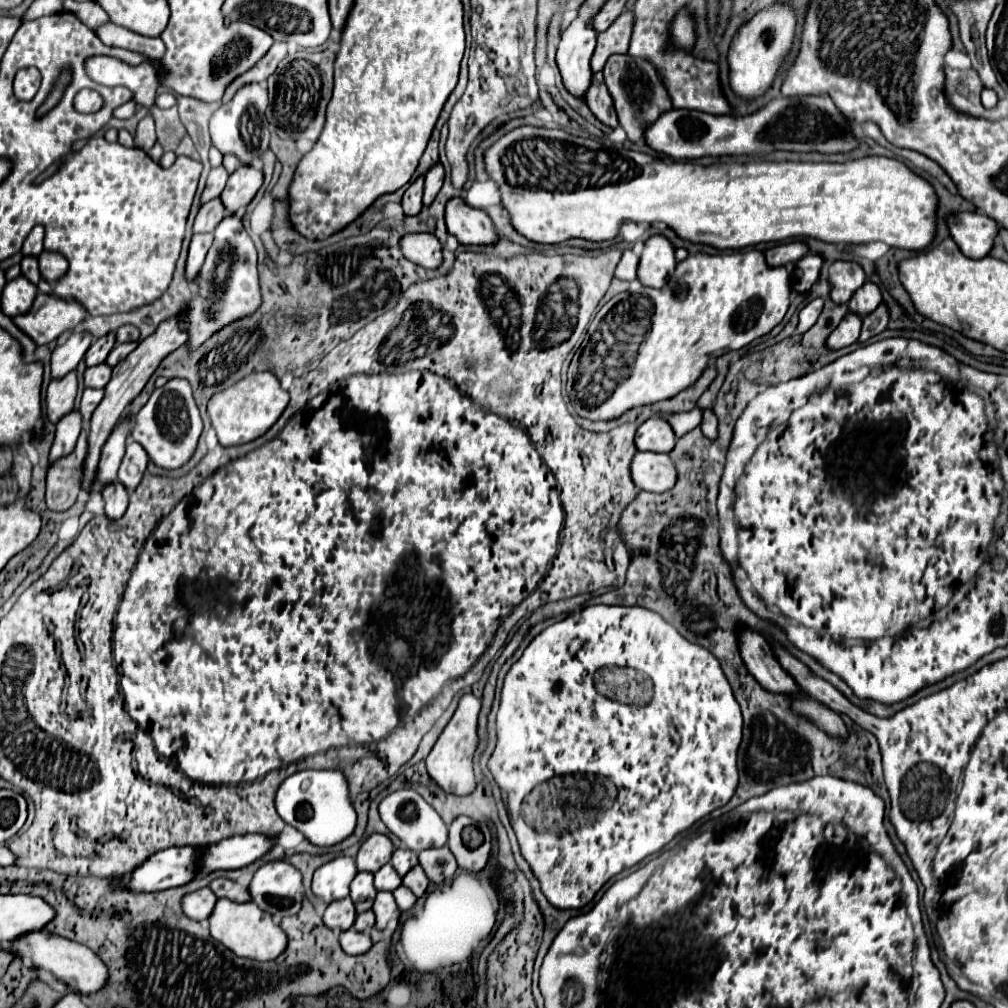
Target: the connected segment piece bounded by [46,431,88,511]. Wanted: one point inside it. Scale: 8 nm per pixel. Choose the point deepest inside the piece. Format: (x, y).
(64, 484)

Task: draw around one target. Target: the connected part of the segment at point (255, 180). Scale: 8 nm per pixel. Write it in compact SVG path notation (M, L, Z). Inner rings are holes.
M240 167L236 173L230 175L220 201L226 209L226 213L238 213L240 209L244 209L256 195L256 191L262 185L262 171L254 169L254 167Z

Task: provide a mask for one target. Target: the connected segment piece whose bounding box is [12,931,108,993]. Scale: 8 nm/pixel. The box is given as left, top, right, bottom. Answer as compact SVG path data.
M32 931L18 939L18 943L12 949L16 957L22 957L26 963L34 965L36 969L52 971L56 977L64 979L72 989L78 989L78 993L96 993L106 987L108 983L108 967L104 961L94 955L86 945L68 941L58 935L44 935L42 931Z

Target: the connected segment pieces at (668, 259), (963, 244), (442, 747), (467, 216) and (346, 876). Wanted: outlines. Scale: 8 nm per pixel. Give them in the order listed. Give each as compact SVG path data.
M654 235L644 243L644 251L638 263L638 281L644 287L660 289L666 283L668 275L672 275L674 267L674 247L666 237Z
M960 211L948 215L946 223L950 237L956 241L966 257L982 259L994 247L994 235L998 233L998 227L986 215L974 211Z
M472 693L462 695L456 713L452 715L452 719L444 727L442 735L438 737L436 745L432 747L430 755L426 757L428 775L446 793L464 797L464 795L470 795L472 791L476 791L476 777L474 777L474 769L472 769L472 757L474 757L474 751L478 749L478 743L480 743L480 737L478 737L478 713L480 713L480 709L482 709L482 701L478 697L474 697Z
M450 199L448 201L448 205L446 205L446 225L448 225L448 233L454 235L460 245L494 245L500 239L498 229L490 221L490 217L482 209L474 209L474 207L466 205L462 199Z
M336 857L328 863L324 863L314 873L312 891L322 897L326 903L332 903L336 899L344 899L350 893L350 883L356 877L356 863L352 857Z

